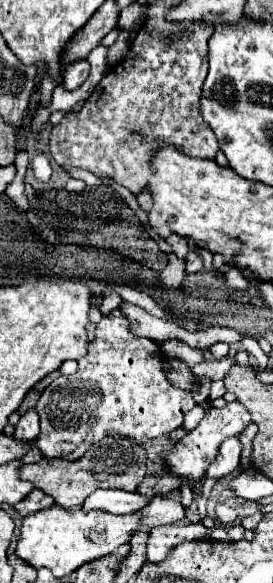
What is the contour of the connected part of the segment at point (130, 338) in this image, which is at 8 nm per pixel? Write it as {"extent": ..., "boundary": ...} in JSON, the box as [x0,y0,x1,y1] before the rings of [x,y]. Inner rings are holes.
{"extent":[35,310,195,460],"boundary":[[[113,310],[105,316],[95,330],[95,340],[87,346],[87,356],[79,358],[79,370],[71,376],[59,376],[53,380],[41,394],[35,410],[41,420],[41,432],[35,438],[35,446],[47,460],[63,458],[63,460],[79,460],[83,452],[89,450],[91,444],[101,442],[107,436],[129,438],[135,444],[143,444],[147,440],[165,436],[177,430],[183,422],[183,416],[195,406],[191,392],[177,390],[169,384],[163,368],[161,368],[161,348],[157,342],[149,338],[137,338],[129,330],[127,318]]]}

